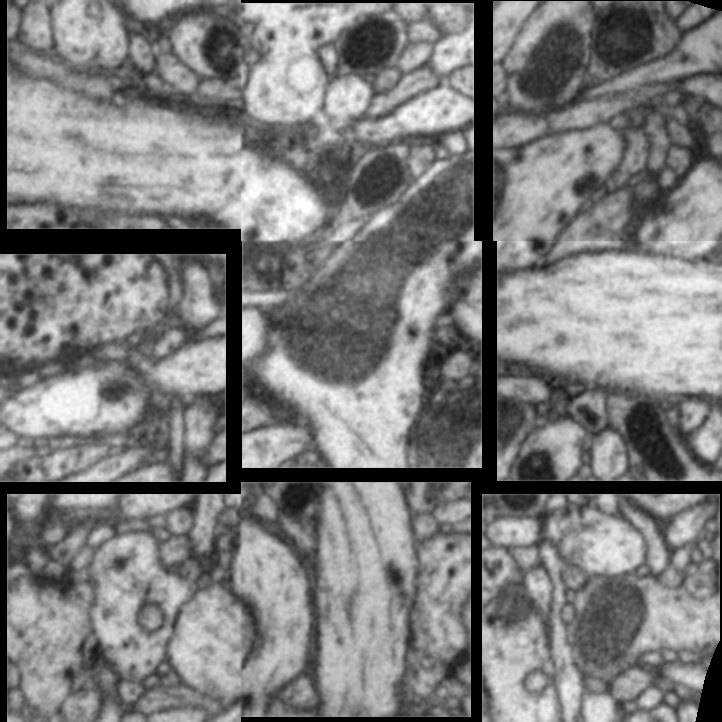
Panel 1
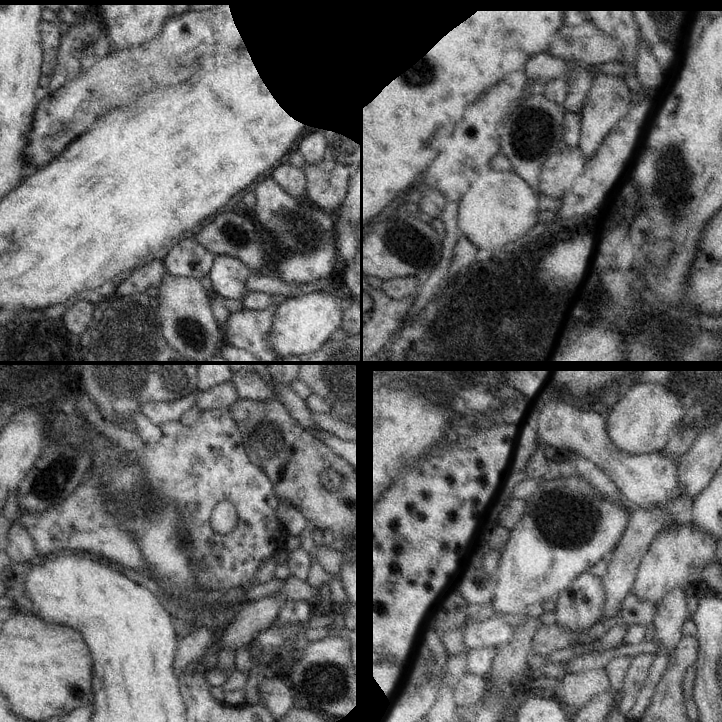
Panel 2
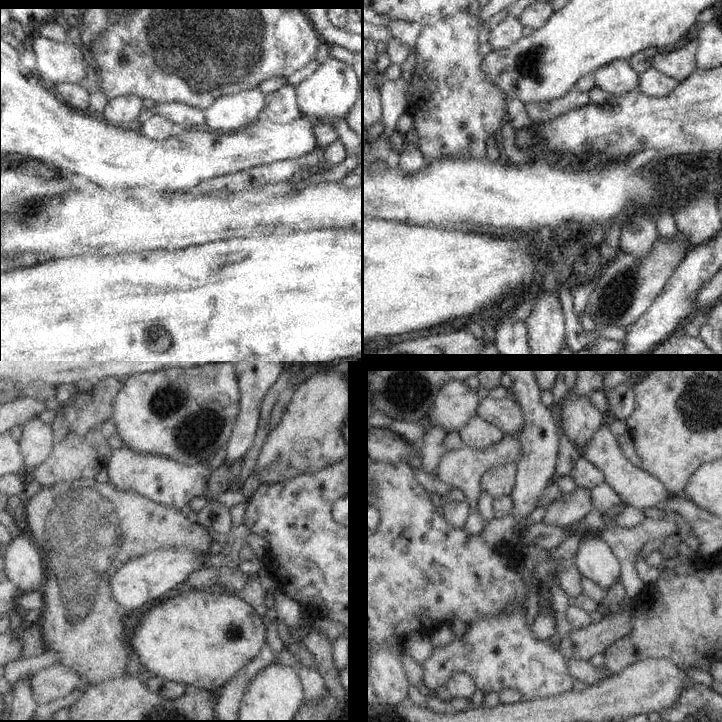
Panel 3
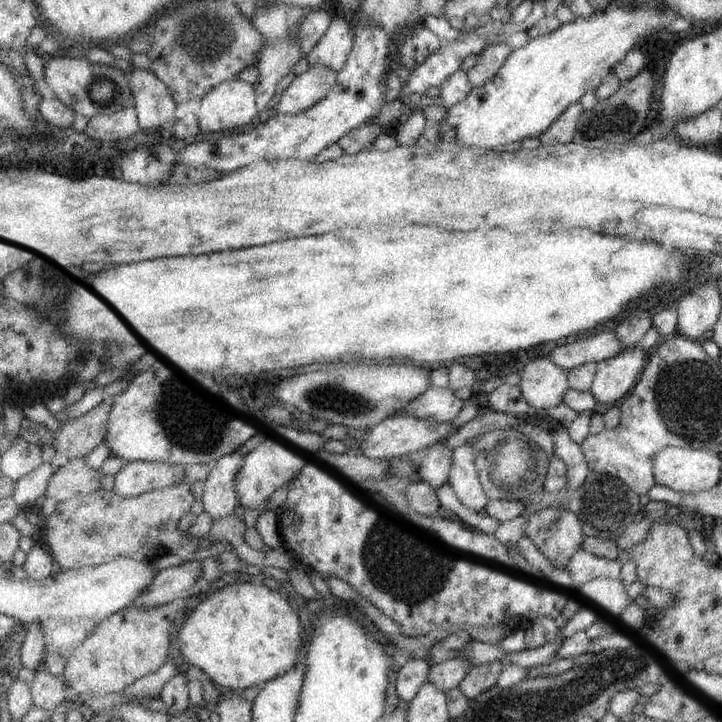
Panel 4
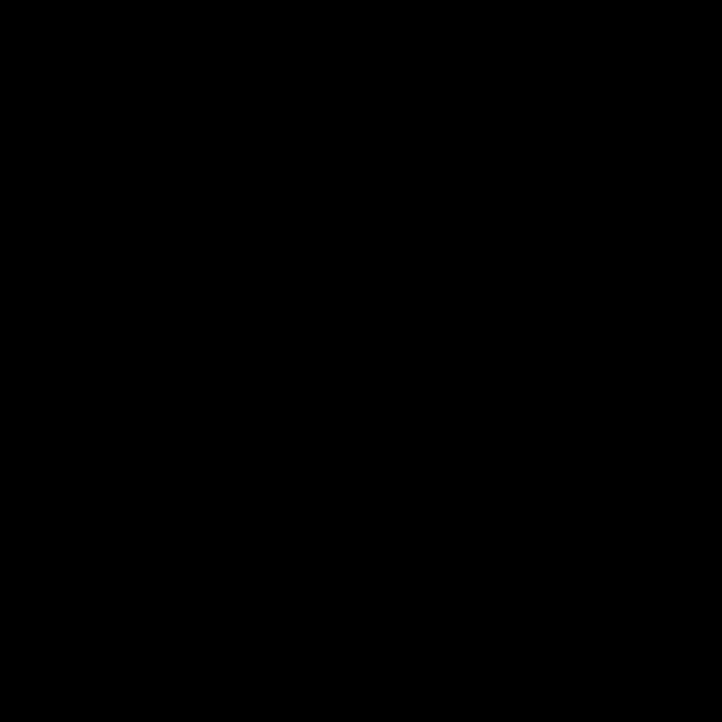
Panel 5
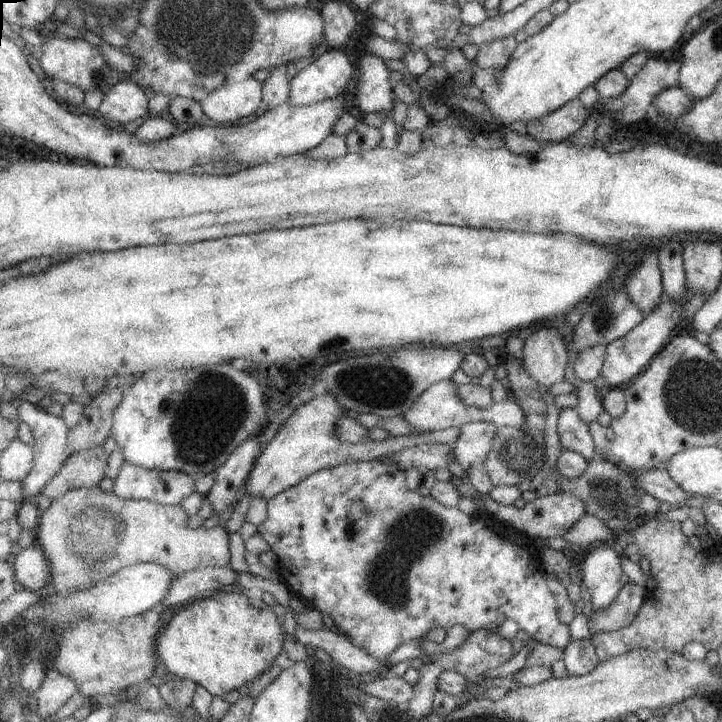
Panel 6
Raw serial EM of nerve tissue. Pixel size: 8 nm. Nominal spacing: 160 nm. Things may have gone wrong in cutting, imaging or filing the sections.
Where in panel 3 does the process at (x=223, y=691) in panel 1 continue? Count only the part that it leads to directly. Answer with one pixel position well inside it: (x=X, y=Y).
(x=201, y=639)

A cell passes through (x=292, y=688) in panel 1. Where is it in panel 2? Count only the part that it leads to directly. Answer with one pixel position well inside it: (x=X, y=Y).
(x=192, y=649)

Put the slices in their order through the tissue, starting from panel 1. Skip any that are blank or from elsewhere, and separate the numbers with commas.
1, 2, 4, 6, 3

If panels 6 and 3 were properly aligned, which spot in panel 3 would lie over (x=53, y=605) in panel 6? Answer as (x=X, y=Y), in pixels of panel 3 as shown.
(x=39, y=603)

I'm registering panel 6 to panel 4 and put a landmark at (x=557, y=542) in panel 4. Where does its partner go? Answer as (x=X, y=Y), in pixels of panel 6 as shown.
(x=565, y=529)

